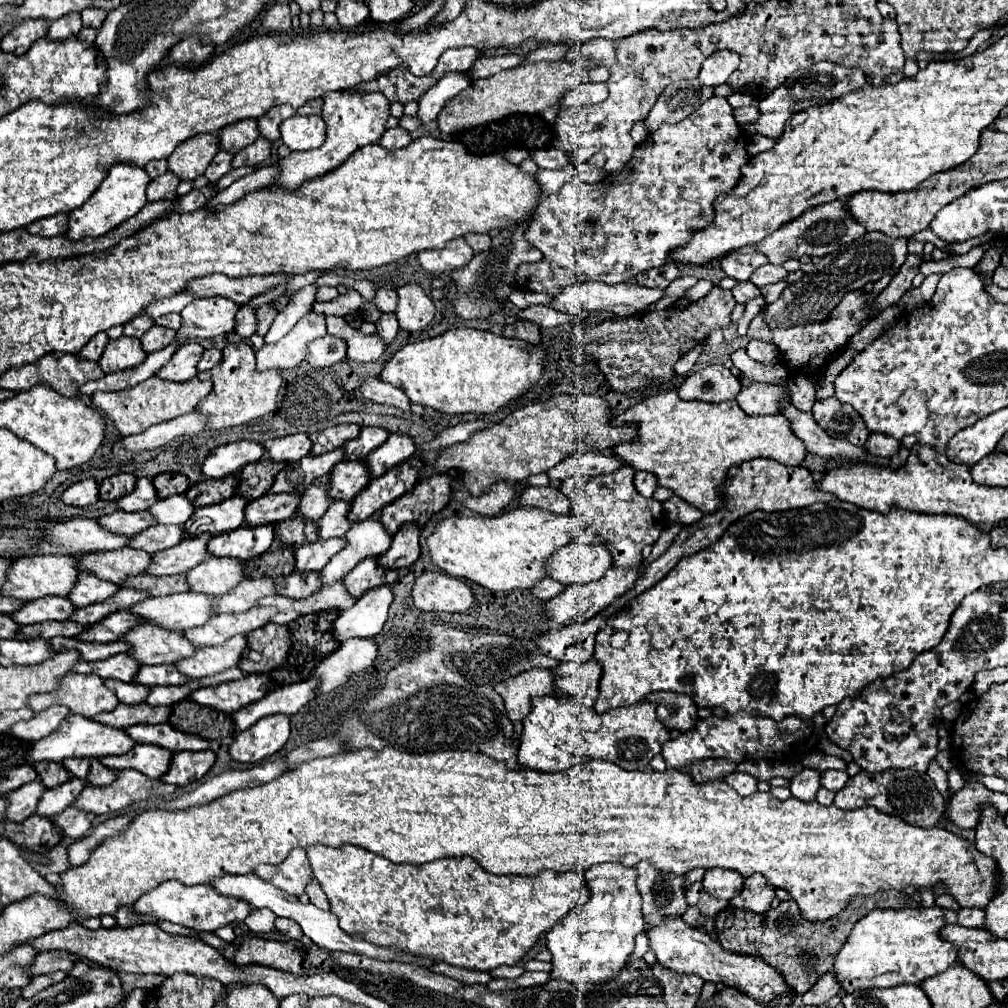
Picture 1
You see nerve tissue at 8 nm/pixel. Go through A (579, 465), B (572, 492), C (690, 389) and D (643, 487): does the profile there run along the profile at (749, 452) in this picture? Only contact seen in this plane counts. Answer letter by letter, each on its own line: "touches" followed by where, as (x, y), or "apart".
A: touches (617, 457)
B: touches (630, 466)
C: touches (701, 400)
D: touches (650, 474)

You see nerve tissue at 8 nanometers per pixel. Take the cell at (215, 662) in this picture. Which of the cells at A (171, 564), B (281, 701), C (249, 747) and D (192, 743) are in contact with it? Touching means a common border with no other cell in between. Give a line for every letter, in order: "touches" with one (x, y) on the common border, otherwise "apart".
A: apart
B: apart
C: apart
D: apart

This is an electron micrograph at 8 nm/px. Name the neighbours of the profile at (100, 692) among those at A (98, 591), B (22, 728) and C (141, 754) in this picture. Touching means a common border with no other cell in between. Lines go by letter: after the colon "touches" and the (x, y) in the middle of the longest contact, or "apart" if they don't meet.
A: apart
B: touches (54, 705)
C: apart

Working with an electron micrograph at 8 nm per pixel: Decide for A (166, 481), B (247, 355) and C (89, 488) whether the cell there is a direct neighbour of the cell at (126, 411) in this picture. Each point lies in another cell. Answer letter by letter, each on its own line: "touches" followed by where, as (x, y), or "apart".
A: apart
B: touches (209, 392)
C: apart

